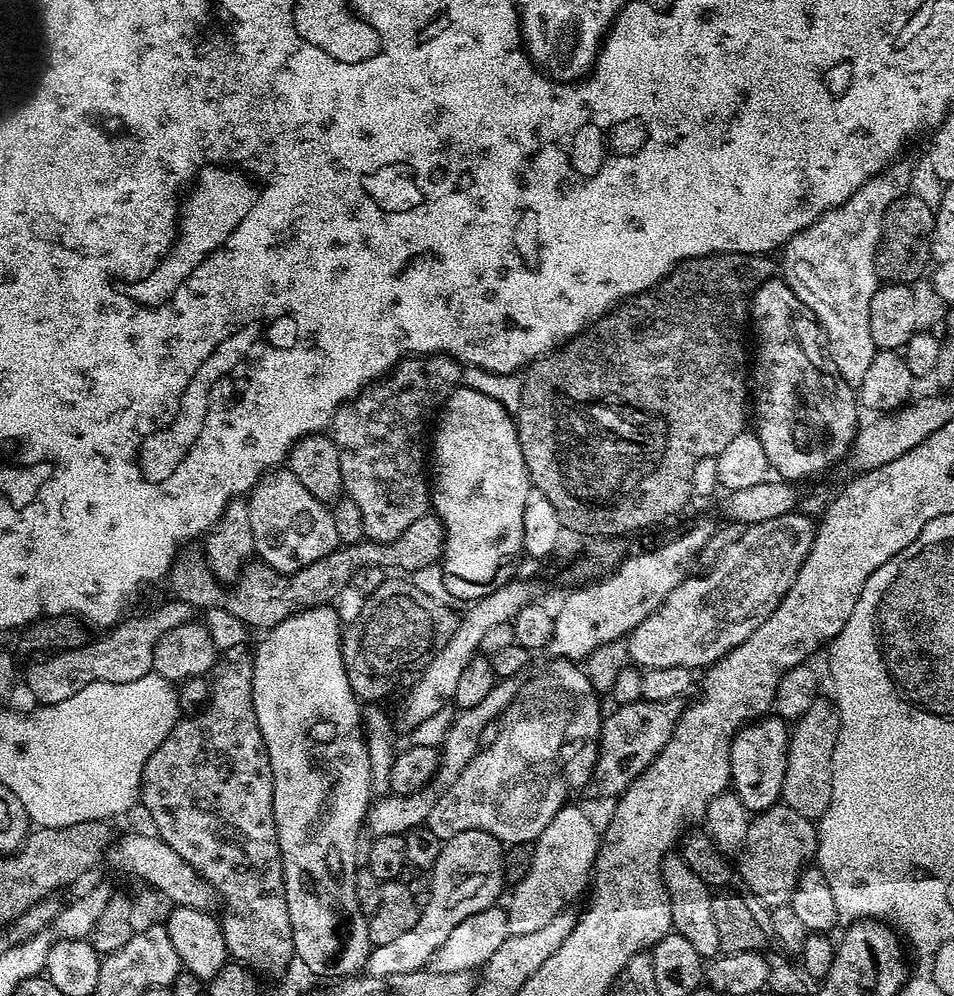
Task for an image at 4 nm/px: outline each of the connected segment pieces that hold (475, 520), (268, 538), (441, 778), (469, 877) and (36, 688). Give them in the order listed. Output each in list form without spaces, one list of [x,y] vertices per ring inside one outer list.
[[[465,386],[457,387],[456,391],[444,401],[442,415],[439,417],[439,420],[441,419],[440,425],[438,425],[438,420],[434,428],[434,439],[430,444],[430,456],[434,461],[434,479],[430,484],[430,504],[434,509],[434,514],[444,523],[445,541],[442,567],[444,570],[446,590],[450,590],[450,594],[457,601],[468,600],[467,602],[475,602],[479,600],[481,596],[487,596],[489,592],[498,590],[503,584],[512,583],[514,577],[517,575],[515,564],[519,562],[520,556],[523,557],[525,555],[524,515],[526,514],[529,500],[533,499],[534,485],[531,476],[528,475],[528,466],[522,452],[522,446],[520,445],[520,435],[516,432],[516,421],[513,413],[511,411],[507,412],[494,397],[487,396],[484,392],[479,392],[479,390],[484,391],[479,387],[476,387],[477,389],[464,387]]]
[[[273,470],[247,497],[255,555],[279,572],[297,572],[341,547],[332,509],[314,498],[290,470]]]
[[[512,678],[497,679],[490,694],[486,694],[486,698],[478,702],[478,706],[470,706],[455,713],[455,720],[449,726],[448,736],[440,748],[440,765],[436,771],[436,777],[433,778],[431,784],[427,784],[420,792],[415,792],[410,796],[384,794],[373,799],[368,805],[368,815],[364,817],[363,825],[369,837],[385,836],[386,834],[404,836],[412,828],[427,825],[430,810],[434,810],[434,802],[438,802],[440,795],[450,786],[454,786],[454,782],[458,782],[458,774],[466,770],[468,763],[480,751],[482,745],[479,739],[482,730],[495,725],[516,700],[518,695],[518,684],[516,683],[517,681]]]
[[[466,830],[454,838],[443,841],[437,862],[430,871],[432,885],[428,888],[428,901],[423,901],[417,921],[414,922],[414,926],[411,926],[410,930],[401,934],[394,942],[373,947],[372,951],[368,953],[367,975],[393,976],[394,974],[410,974],[427,969],[432,963],[434,954],[442,946],[442,942],[446,942],[446,938],[450,938],[450,934],[453,932],[454,926],[458,926],[458,922],[470,918],[470,914],[478,914],[482,910],[493,907],[499,901],[496,899],[499,898],[500,891],[505,891],[506,888],[504,854],[505,849],[500,841],[482,830]]]
[[[175,598],[156,607],[148,614],[136,618],[127,617],[119,624],[110,628],[101,636],[103,638],[93,639],[87,645],[74,650],[63,650],[51,653],[43,658],[36,658],[23,673],[26,686],[31,694],[38,700],[39,705],[56,705],[72,698],[79,690],[84,690],[90,682],[134,682],[135,679],[144,678],[152,672],[154,650],[160,639],[170,629],[189,623],[194,613],[193,605],[184,600]]]

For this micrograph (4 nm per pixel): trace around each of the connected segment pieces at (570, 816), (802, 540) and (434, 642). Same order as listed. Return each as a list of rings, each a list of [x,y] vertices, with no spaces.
[[[574,804],[560,808],[558,814],[551,820],[550,825],[542,832],[534,842],[530,873],[522,882],[513,887],[509,904],[506,904],[508,930],[511,935],[531,934],[544,928],[546,924],[559,914],[565,906],[578,894],[587,891],[591,881],[591,875],[595,869],[596,854],[599,848],[600,832],[595,828],[589,816]]]
[[[787,512],[782,514],[782,518],[770,518],[766,522],[747,525],[742,538],[738,538],[734,546],[725,550],[724,557],[707,574],[692,574],[683,580],[664,599],[662,606],[650,614],[650,618],[628,633],[626,641],[631,663],[641,670],[662,666],[686,666],[693,670],[703,670],[734,650],[734,646],[746,642],[746,638],[750,638],[750,634],[754,634],[754,630],[758,630],[758,626],[762,626],[762,622],[774,614],[778,602],[790,590],[802,562],[810,554],[816,537],[817,521],[803,516],[802,512]]]
[[[400,579],[404,580],[384,580],[367,597],[356,622],[342,636],[346,674],[361,702],[383,701],[383,696],[390,695],[403,676],[419,674],[454,638],[458,623],[455,607],[430,598],[411,579]]]

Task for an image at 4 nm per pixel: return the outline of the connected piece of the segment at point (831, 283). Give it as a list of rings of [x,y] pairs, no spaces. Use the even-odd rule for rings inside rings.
[[[897,158],[888,167],[881,170],[874,178],[870,178],[846,202],[837,208],[831,208],[822,214],[809,228],[803,228],[798,234],[789,238],[783,245],[784,272],[782,278],[798,294],[798,298],[812,311],[819,320],[828,339],[828,349],[846,382],[854,390],[859,389],[862,378],[870,370],[870,362],[874,362],[878,351],[870,334],[870,302],[877,287],[876,247],[882,234],[882,222],[890,202],[898,202],[898,198],[909,195],[912,184],[912,164],[905,158]]]

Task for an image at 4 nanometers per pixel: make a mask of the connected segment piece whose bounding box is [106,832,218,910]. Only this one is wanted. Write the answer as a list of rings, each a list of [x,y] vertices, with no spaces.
[[[128,832],[124,837],[117,839],[106,853],[106,864],[112,868],[118,868],[130,876],[137,876],[149,888],[156,888],[165,895],[169,905],[178,908],[202,908],[211,909],[212,903],[217,903],[218,897],[203,880],[166,842],[155,834],[147,836],[144,832]]]

